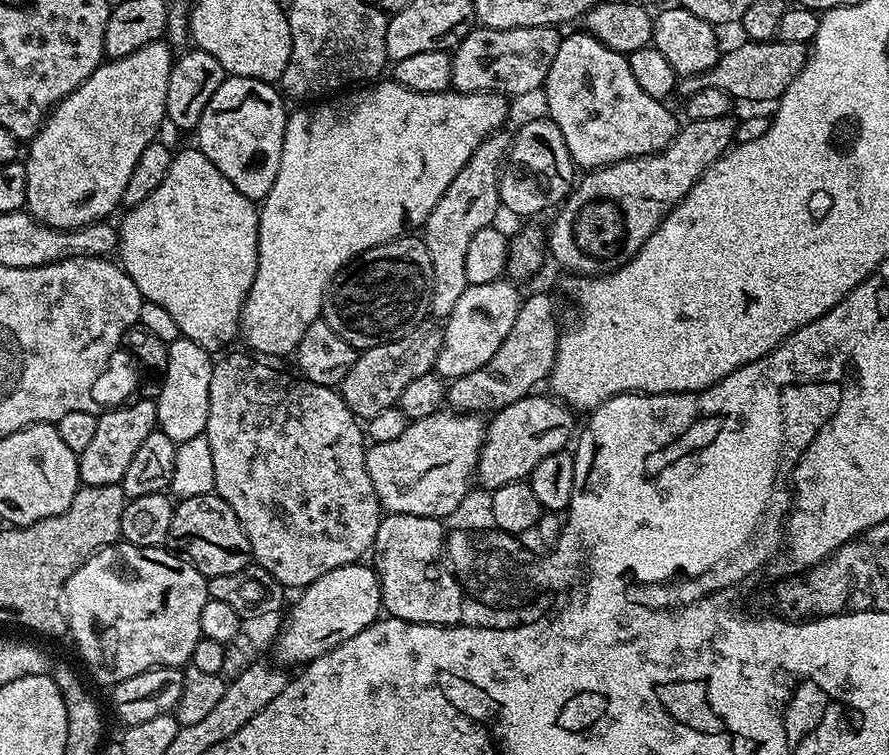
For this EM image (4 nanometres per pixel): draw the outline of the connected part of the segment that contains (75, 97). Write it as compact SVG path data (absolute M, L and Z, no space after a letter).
M164 42L147 44L142 50L134 50L134 54L117 60L109 59L99 64L86 82L78 85L48 113L39 132L27 145L28 160L23 161L29 216L48 228L71 230L107 221L108 215L121 207L122 190L126 190L126 181L130 179L134 165L142 150L159 137L160 125L165 123L166 86L170 82L173 59L173 49Z

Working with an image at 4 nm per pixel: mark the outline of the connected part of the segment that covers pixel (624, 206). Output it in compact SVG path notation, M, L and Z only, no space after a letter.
M731 115L705 118L702 122L688 120L685 125L685 128L683 125L677 131L675 138L662 152L614 162L605 168L589 171L585 175L588 177L585 180L583 177L569 192L567 200L555 209L556 217L553 218L552 225L547 225L546 228L546 252L551 259L553 256L565 268L565 273L577 276L606 276L630 262L634 254L642 250L646 238L650 238L650 234L658 230L658 226L678 201L688 194L694 182L702 178L705 170L719 156L723 156L736 139L736 120Z

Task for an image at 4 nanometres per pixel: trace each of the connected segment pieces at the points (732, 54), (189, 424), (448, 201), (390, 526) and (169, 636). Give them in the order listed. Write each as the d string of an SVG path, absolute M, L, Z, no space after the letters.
M748 40L737 48L721 51L720 61L708 72L698 76L685 76L679 81L678 92L687 98L703 88L721 88L730 94L733 101L772 100L779 101L782 93L798 78L798 74L808 65L809 49L802 44L775 40Z
M179 339L168 345L168 365L159 381L160 394L155 397L156 422L177 444L201 435L208 417L208 391L214 360L208 351L193 340Z
M497 130L470 154L466 166L458 170L458 178L446 186L446 194L438 198L438 206L430 210L430 214L422 225L422 239L426 250L430 250L430 266L434 266L434 282L432 283L431 315L436 318L447 318L454 310L458 298L462 298L462 290L469 286L466 278L466 250L470 246L470 238L478 234L478 230L493 227L496 211L501 211L500 173L510 147L509 133Z
M390 512L381 515L378 534L372 543L371 563L376 569L382 590L383 611L391 619L404 620L407 624L442 624L454 626L458 615L458 593L460 581L455 572L445 563L446 528L434 516L398 514Z
M117 542L108 544L104 548L99 548L89 560L82 562L82 566L78 566L78 570L74 570L74 574L70 574L70 578L64 587L62 611L68 621L70 637L72 636L73 642L76 643L76 648L80 651L80 656L84 659L84 664L88 667L89 674L98 683L111 686L122 682L126 678L134 678L134 674L142 674L151 668L180 668L187 665L194 654L194 646L198 646L200 641L202 606L206 606L206 602L209 599L208 582L205 576L190 561L185 560L183 556L175 551L169 550L164 546L159 548L139 548L127 542Z

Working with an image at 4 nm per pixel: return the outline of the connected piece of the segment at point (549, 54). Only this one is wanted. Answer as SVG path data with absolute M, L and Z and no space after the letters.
M526 26L498 30L497 28L473 27L451 53L451 87L458 92L493 92L496 96L528 96L532 91L543 89L546 74L558 54L562 36L555 27Z

